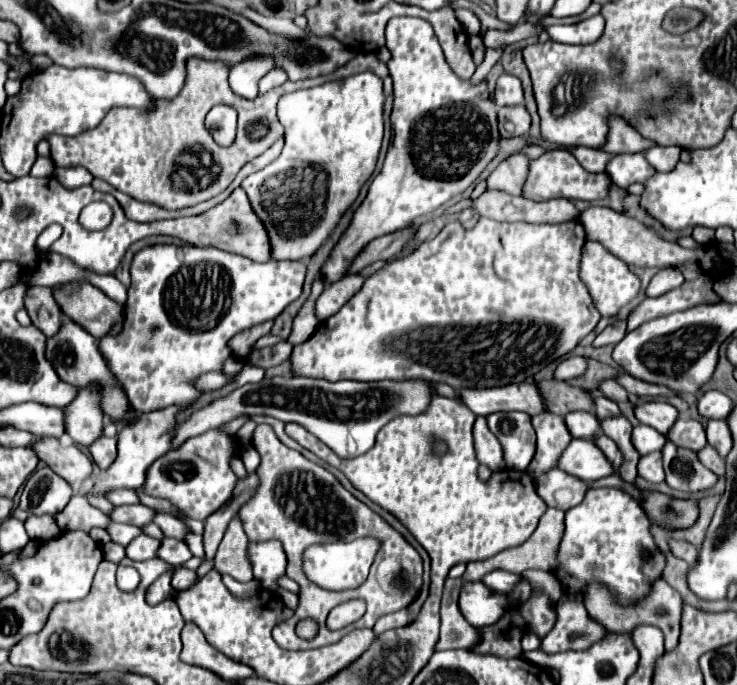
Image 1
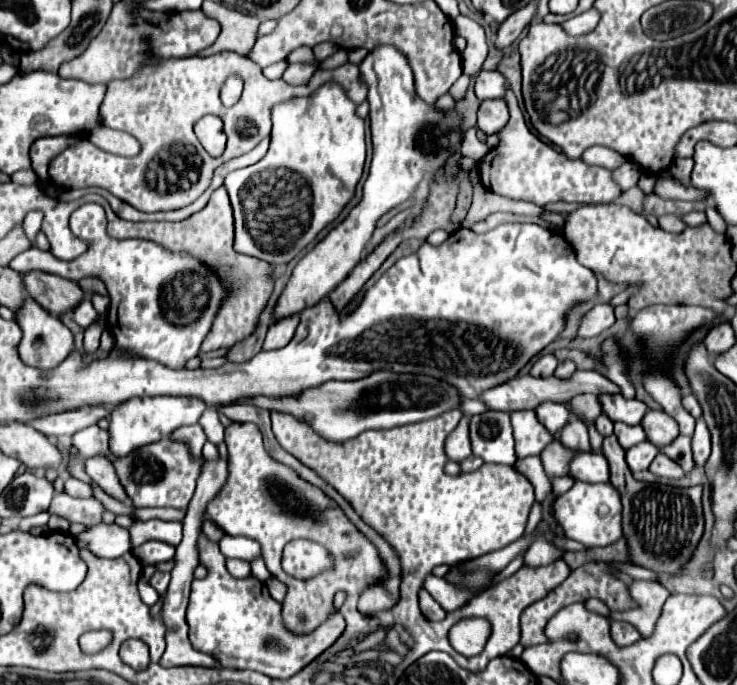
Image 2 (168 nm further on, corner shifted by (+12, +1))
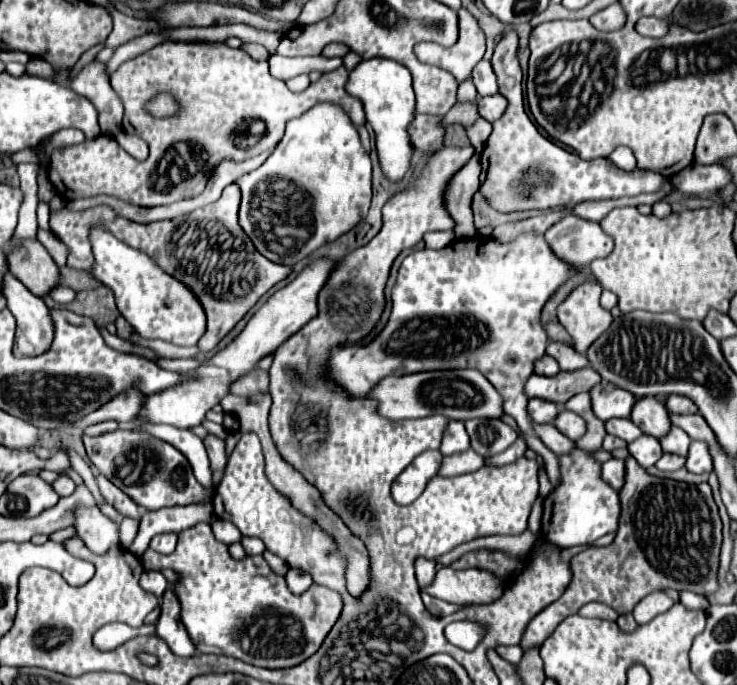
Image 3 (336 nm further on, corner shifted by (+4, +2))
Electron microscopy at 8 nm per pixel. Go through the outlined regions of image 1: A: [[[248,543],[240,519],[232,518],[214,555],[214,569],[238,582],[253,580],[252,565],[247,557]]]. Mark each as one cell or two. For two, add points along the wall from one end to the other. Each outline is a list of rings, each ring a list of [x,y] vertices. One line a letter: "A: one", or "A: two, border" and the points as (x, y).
A: one

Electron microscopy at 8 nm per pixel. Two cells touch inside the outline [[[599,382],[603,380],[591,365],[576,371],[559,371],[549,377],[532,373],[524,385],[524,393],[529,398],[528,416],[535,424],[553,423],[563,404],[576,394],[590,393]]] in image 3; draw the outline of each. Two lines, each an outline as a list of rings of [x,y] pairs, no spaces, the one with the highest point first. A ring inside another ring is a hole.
[[[586,365],[584,369],[559,371],[549,377],[532,373],[524,385],[524,393],[528,398],[549,400],[563,407],[574,395],[590,393],[591,388],[599,382],[603,382],[602,378],[591,365]]]
[[[528,399],[527,413],[535,424],[547,425],[553,423],[560,409],[559,405],[553,404],[549,400]]]

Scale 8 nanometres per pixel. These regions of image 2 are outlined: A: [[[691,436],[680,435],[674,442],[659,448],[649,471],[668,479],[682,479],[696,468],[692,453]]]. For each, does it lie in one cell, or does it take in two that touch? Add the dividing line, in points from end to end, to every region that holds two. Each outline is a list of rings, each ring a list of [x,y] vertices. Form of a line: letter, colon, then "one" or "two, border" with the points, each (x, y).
A: two, border (659, 452), (663, 452), (675, 460), (686, 474)

